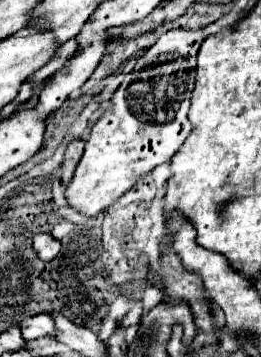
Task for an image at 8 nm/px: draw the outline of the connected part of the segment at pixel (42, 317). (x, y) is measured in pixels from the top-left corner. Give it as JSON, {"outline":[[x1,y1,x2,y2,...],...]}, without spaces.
{"outline":[[40,313,40,315,32,315,26,317,24,321,18,323,22,335,26,337,26,341,44,337,44,335,54,335,54,321,48,313]]}

